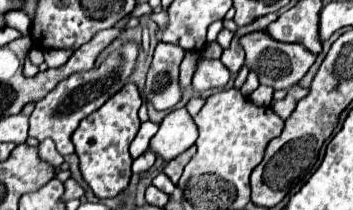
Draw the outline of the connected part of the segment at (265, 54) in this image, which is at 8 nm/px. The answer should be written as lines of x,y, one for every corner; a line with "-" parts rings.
252,31
248,35
240,37
240,45
244,49
254,49
256,51
256,59
254,59
254,69
256,75
260,79
262,85
268,85
272,89
288,89
292,85
296,85
306,71
312,67
312,63
316,61
316,57
302,45
298,43
278,43
276,39
270,39
268,31

